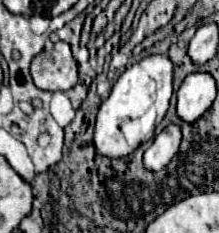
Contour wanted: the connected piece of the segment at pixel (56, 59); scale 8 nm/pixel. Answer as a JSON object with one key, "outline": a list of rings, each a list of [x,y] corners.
{"outline":[[[59,41],[49,51],[41,51],[31,63],[33,83],[45,91],[69,91],[79,79],[78,64],[67,43]]]}

